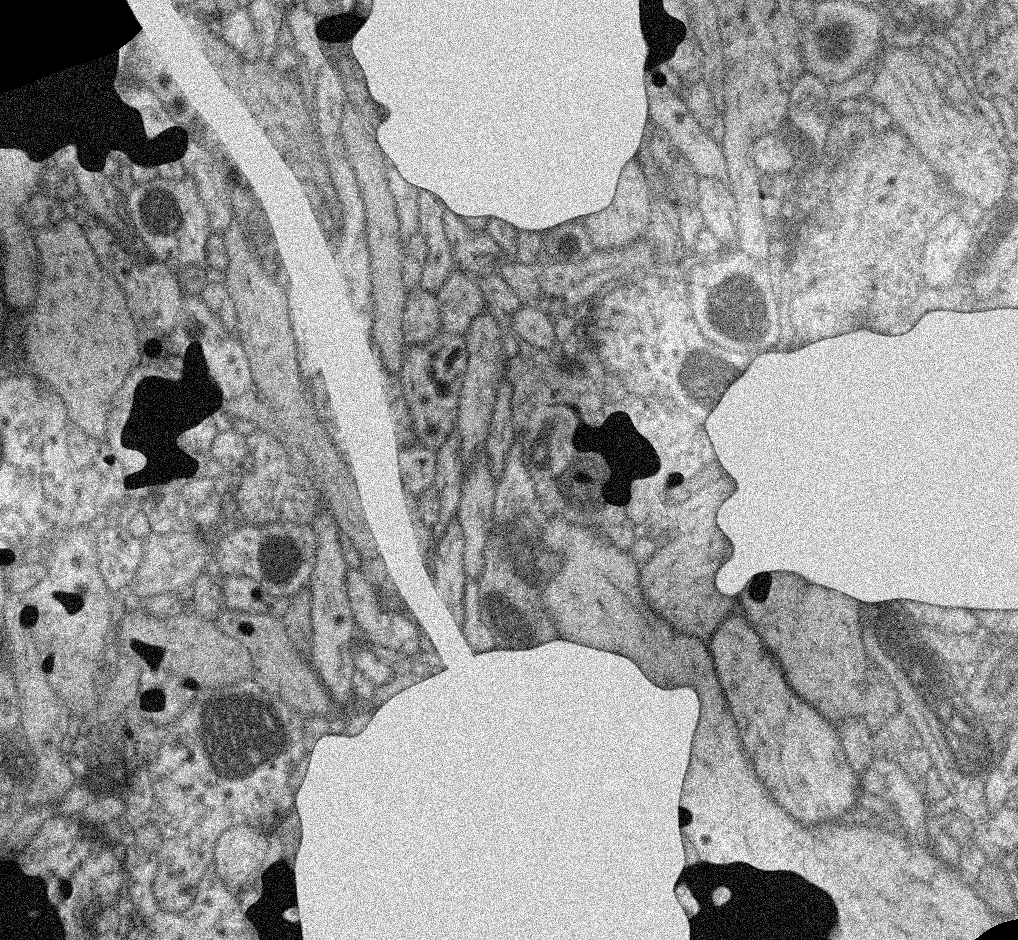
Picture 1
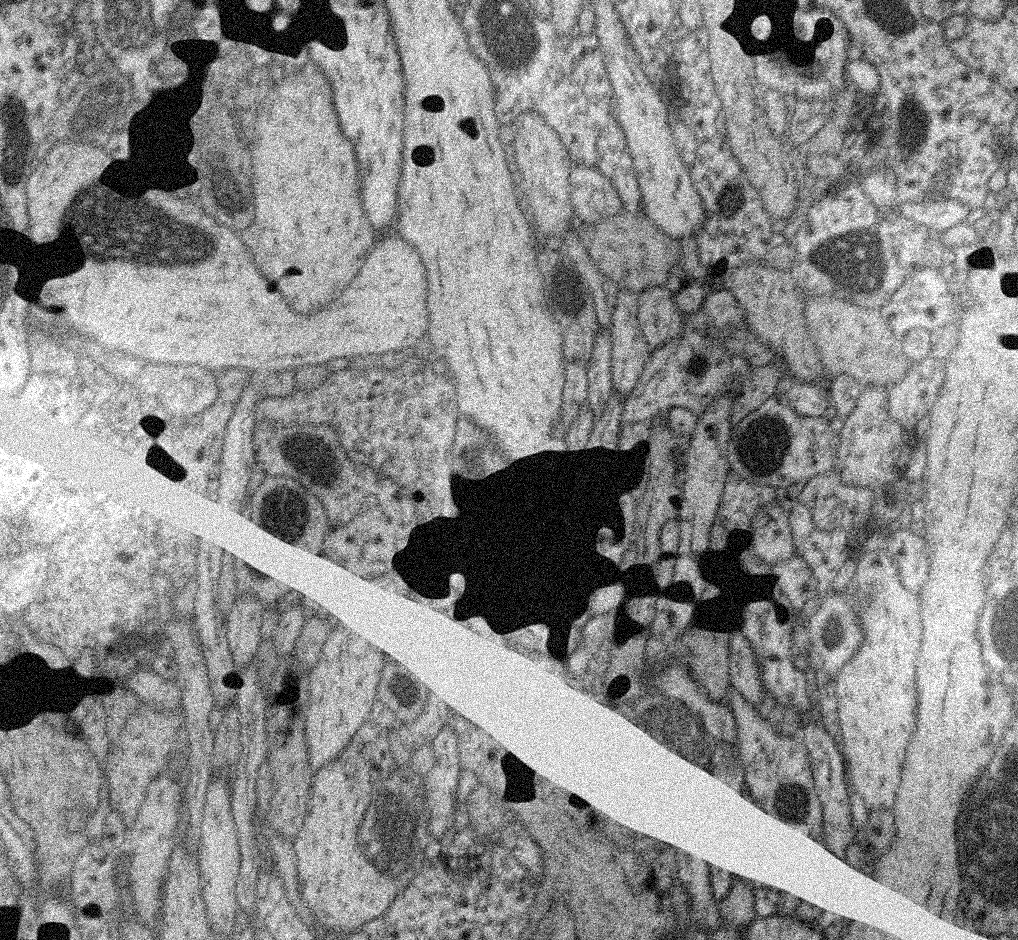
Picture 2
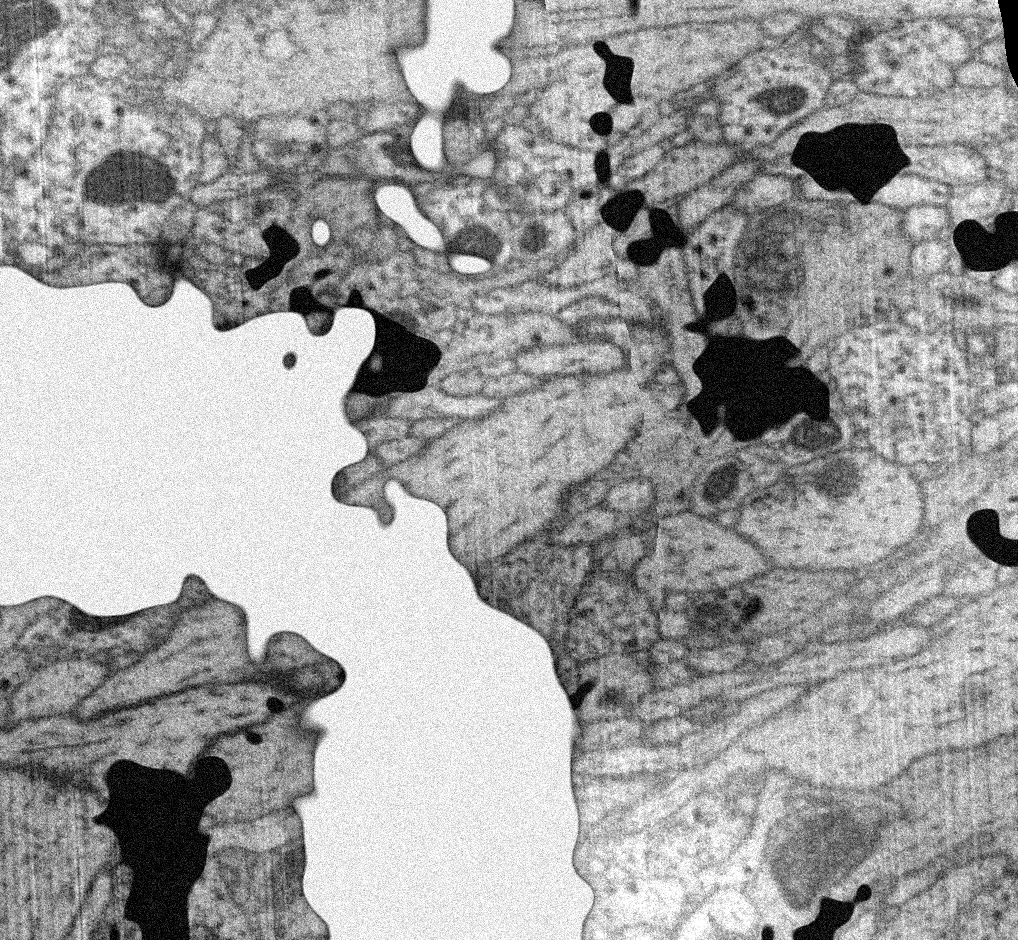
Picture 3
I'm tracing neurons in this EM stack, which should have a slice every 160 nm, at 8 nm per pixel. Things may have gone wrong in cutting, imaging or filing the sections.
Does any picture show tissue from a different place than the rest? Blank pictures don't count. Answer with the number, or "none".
none

